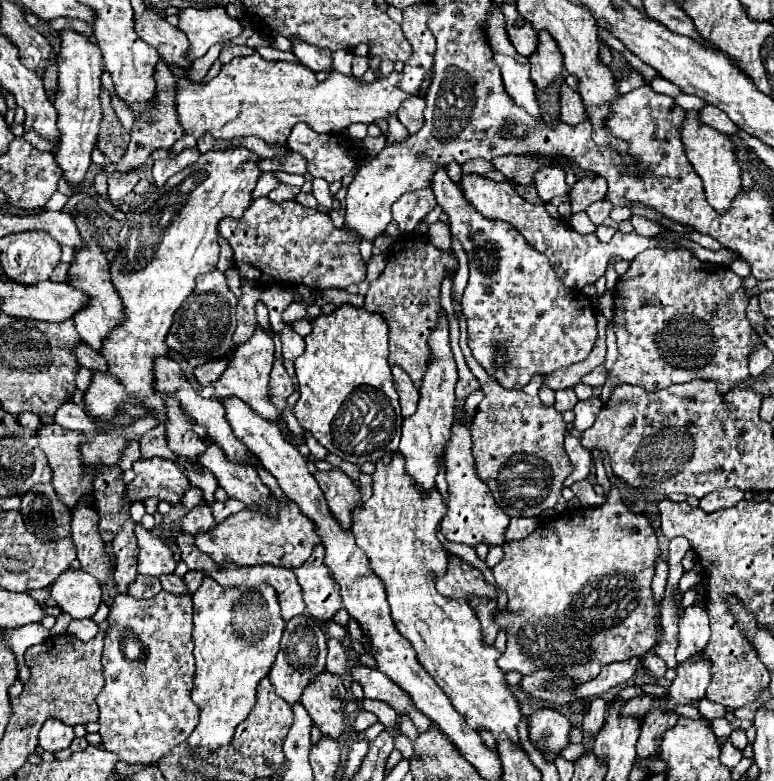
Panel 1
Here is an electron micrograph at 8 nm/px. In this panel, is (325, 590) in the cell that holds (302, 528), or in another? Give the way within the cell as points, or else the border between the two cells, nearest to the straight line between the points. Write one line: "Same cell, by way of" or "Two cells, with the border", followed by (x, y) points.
Two cells, with the border (294, 571), (296, 570), (296, 568), (299, 568), (308, 558), (310, 558), (312, 552), (314, 551), (314, 548), (321, 543)

